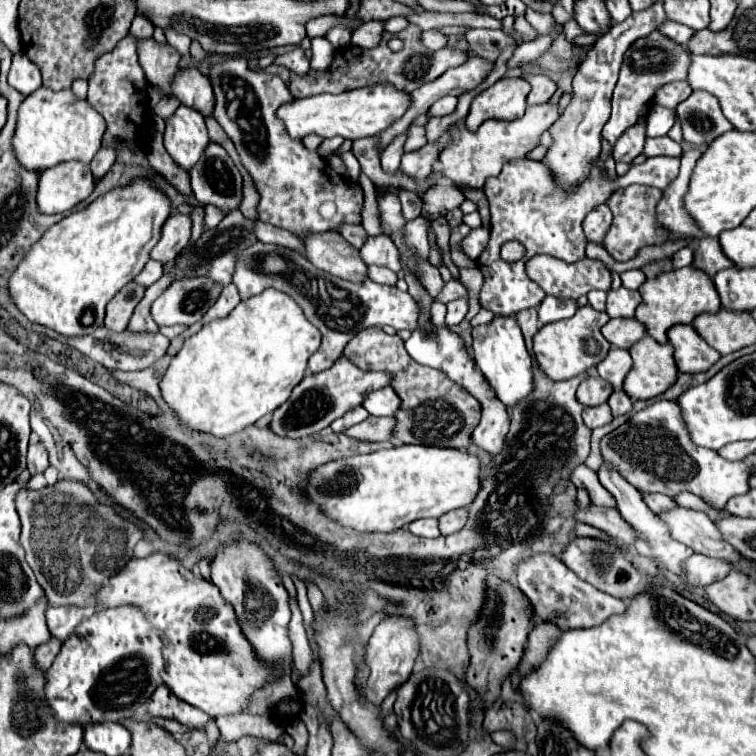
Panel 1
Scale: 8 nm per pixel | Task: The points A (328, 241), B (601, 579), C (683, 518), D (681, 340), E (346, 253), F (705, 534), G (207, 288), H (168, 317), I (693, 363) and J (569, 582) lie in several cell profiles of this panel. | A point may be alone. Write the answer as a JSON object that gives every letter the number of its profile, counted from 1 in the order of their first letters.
{"A":1,"B":2,"C":3,"D":4,"E":1,"F":3,"G":5,"H":5,"I":4,"J":6}

